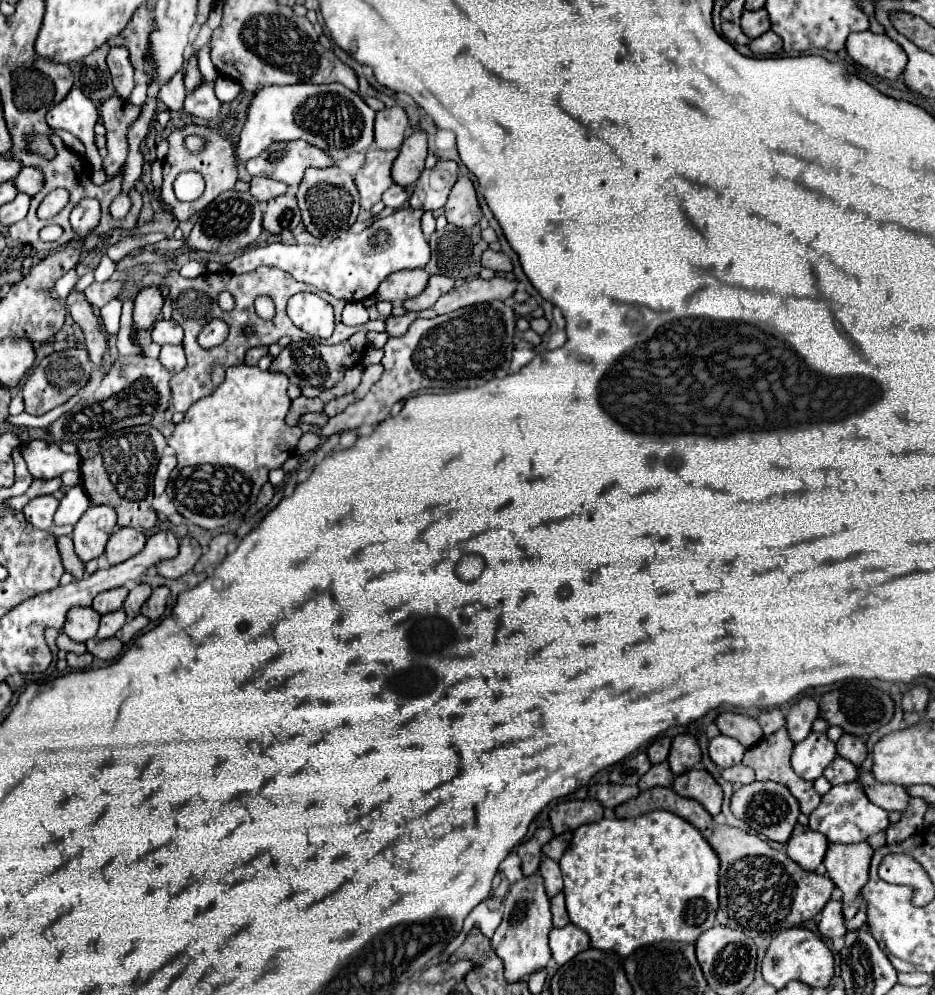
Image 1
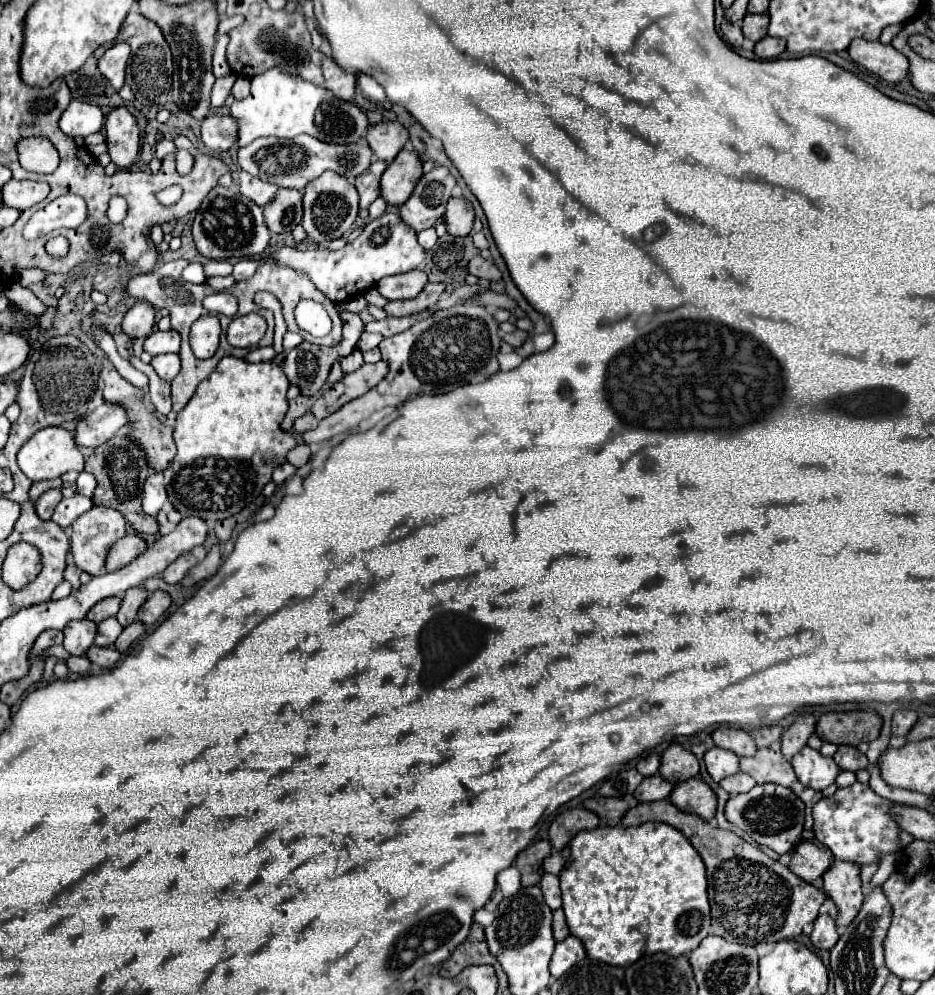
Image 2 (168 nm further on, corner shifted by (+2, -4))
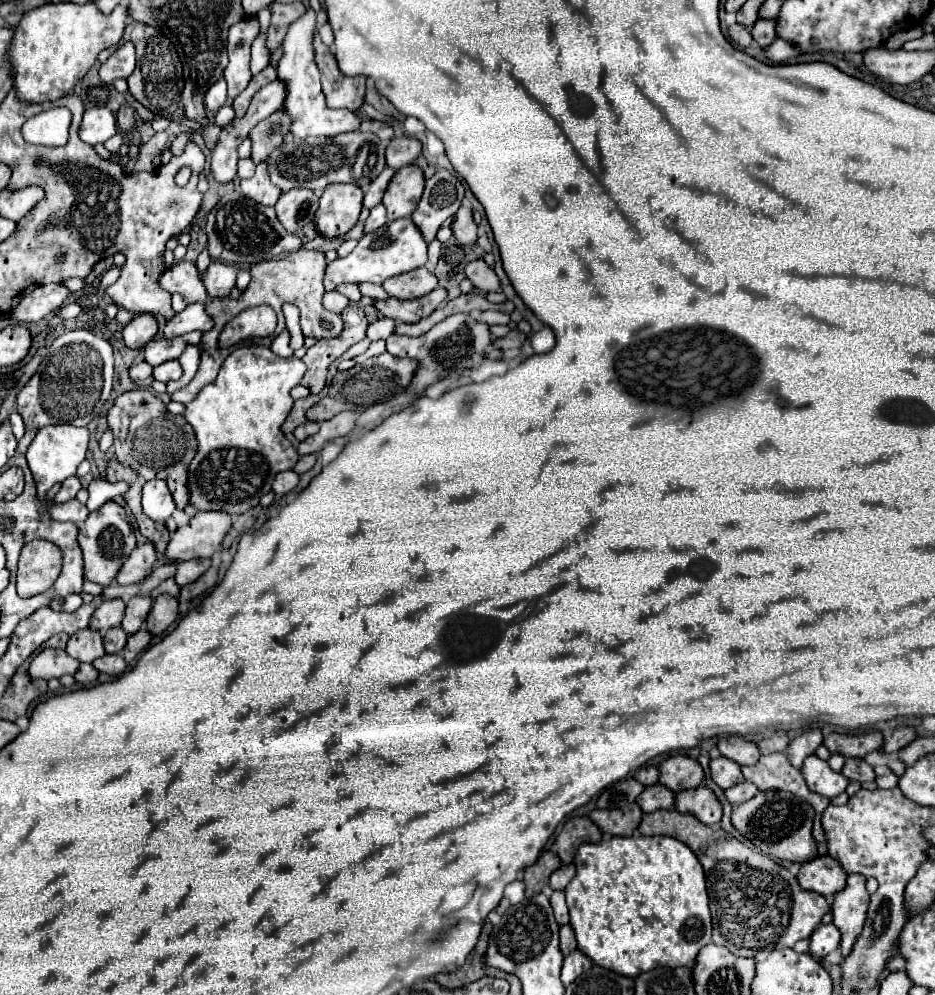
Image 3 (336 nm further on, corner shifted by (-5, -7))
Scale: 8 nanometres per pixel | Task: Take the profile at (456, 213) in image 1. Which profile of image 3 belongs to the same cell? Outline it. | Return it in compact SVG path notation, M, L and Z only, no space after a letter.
M459 208L455 214L455 220L451 224L451 230L455 238L461 244L475 244L477 242L477 224L473 222L473 214L469 208Z

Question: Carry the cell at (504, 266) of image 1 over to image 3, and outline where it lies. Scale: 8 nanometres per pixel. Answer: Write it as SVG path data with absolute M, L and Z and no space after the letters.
M473 260L465 266L465 276L481 292L499 292L501 284L497 274L485 264L485 260Z

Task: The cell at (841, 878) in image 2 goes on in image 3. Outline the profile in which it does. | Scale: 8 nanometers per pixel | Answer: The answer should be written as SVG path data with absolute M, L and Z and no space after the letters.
M849 874L847 886L835 894L835 902L831 906L833 924L841 932L843 958L851 952L857 934L861 934L867 908L869 908L869 892L865 888L865 876Z

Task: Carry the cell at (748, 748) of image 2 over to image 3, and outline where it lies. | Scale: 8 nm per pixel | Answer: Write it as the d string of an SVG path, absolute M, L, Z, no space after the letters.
M727 736L727 738L721 738L719 744L717 744L721 756L729 758L729 760L735 760L739 766L749 766L749 764L757 764L759 760L759 748L749 742L749 740L743 740L741 736Z

